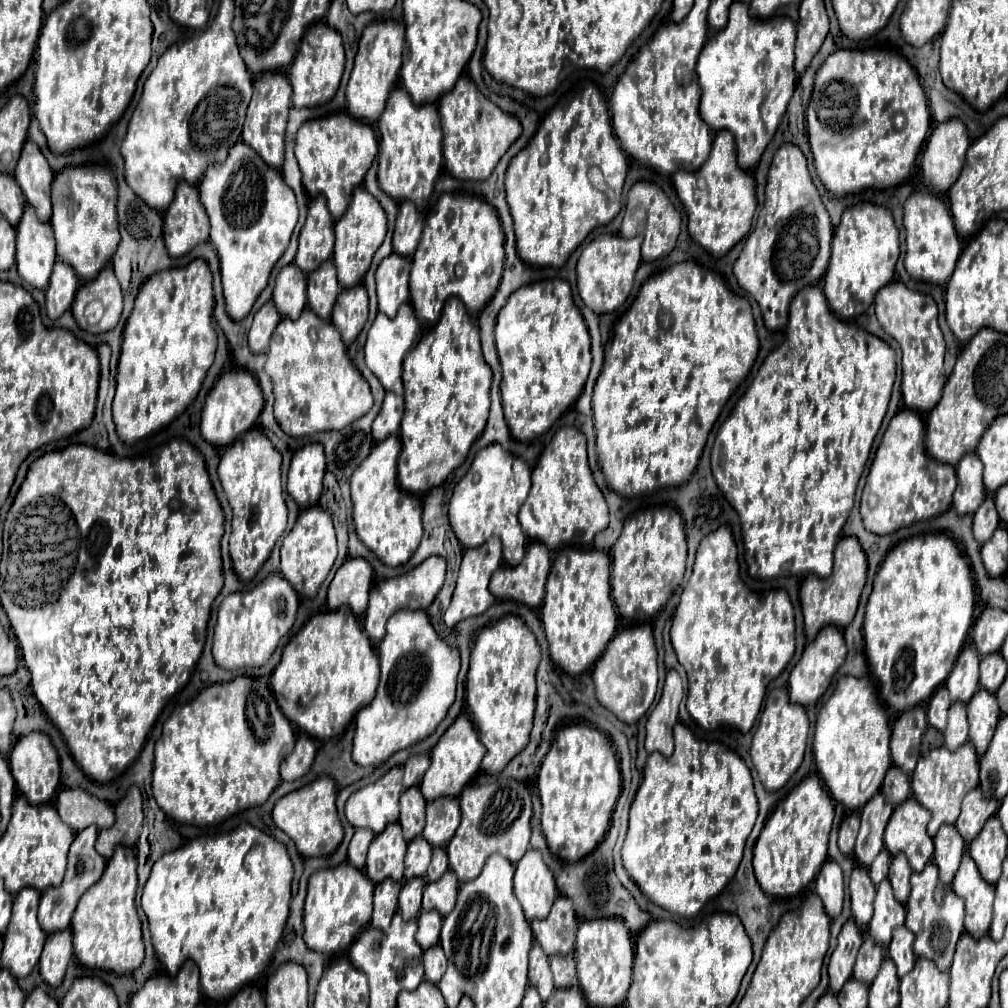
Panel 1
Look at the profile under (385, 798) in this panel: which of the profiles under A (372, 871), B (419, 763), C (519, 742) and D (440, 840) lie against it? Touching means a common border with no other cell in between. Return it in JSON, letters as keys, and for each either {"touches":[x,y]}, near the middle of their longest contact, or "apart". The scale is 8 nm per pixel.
{"A":{"touches":[386,826]},"B":{"touches":[401,777]},"C":"apart","D":"apart"}

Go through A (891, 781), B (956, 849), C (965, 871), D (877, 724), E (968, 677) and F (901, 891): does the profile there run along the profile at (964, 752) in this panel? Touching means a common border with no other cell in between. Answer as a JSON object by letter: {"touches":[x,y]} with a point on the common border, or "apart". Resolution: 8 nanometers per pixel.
{"A":{"touches":[909,785]},"B":{"touches":[940,827]},"C":"apart","D":"apart","E":"apart","F":"apart"}

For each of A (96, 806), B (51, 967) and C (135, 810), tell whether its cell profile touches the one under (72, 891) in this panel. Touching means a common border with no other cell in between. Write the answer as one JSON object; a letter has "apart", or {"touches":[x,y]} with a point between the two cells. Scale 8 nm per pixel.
{"A":{"touches":[87,827]},"B":{"touches":[58,930]},"C":{"touches":[96,850]}}

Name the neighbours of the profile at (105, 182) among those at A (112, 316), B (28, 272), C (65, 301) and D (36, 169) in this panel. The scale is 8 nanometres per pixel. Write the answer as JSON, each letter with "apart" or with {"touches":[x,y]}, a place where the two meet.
{"A":{"touches":[97,274]},"B":{"touches":[54,239]},"C":{"touches":[70,267]},"D":{"touches":[51,198]}}

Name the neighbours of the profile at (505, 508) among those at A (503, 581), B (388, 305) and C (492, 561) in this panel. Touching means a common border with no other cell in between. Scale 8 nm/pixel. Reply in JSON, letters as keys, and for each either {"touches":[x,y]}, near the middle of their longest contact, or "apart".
{"A":{"touches":[522,558]},"B":"apart","C":{"touches":[488,539]}}

